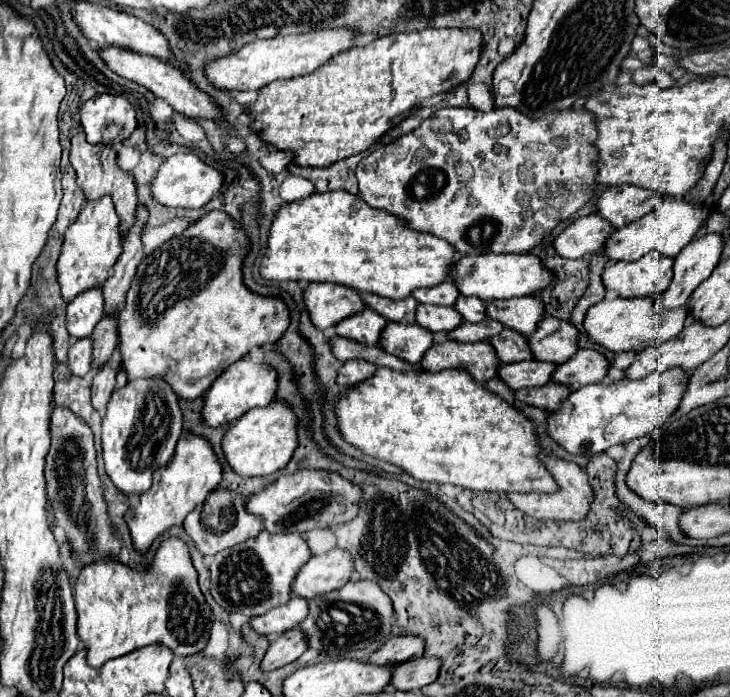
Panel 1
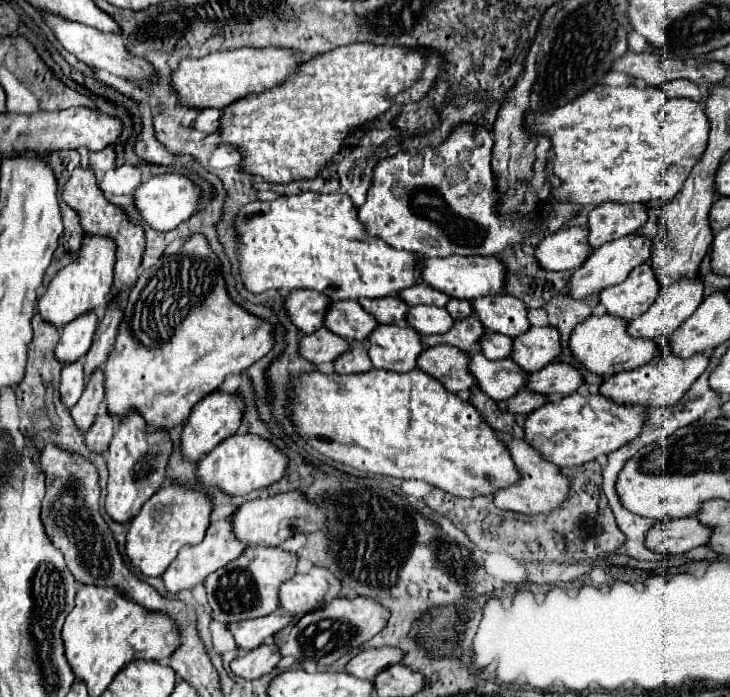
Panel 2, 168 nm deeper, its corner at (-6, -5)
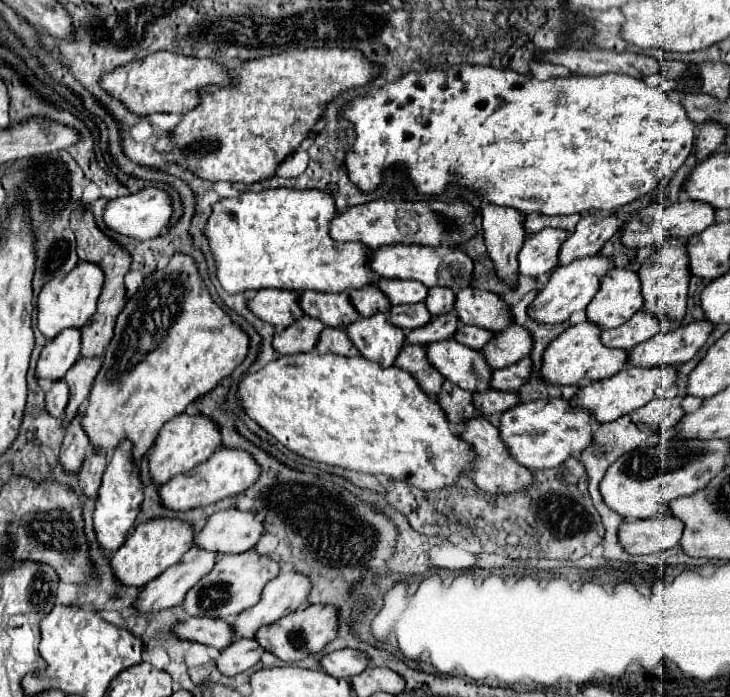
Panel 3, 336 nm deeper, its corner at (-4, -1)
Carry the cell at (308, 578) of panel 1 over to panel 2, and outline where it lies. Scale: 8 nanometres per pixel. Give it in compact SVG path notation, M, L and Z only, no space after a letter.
M312 566L306 574L296 574L290 582L282 584L280 608L288 614L302 616L318 610L326 600L338 596L342 588L340 578L324 566Z

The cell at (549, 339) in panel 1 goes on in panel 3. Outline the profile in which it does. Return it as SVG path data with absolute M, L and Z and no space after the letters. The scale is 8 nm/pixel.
M510 324L506 330L496 332L490 342L480 350L492 370L510 366L520 358L530 356L532 352L532 338L530 332L520 328L518 324Z

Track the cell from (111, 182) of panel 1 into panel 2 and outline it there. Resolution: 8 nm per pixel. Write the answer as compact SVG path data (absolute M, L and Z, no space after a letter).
M92 166L74 168L72 178L68 180L62 198L80 214L80 222L82 222L82 228L84 228L86 234L102 234L102 236L114 238L118 250L116 250L116 268L114 268L112 294L126 292L136 282L136 272L138 272L138 266L140 266L142 254L144 254L146 238L144 238L142 226L134 224L122 206L116 206L116 204L106 200L104 192L100 190L100 186L96 182L96 174L94 174Z

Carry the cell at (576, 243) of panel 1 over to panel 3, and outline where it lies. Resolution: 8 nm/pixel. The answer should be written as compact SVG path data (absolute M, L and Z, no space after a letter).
M544 228L524 240L524 246L518 254L520 274L522 276L542 276L550 274L558 264L558 250L568 238L566 230Z

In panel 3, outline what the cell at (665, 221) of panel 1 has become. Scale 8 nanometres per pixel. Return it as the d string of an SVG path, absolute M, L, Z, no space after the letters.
M592 256L592 258L584 258L580 262L572 262L568 266L560 266L554 268L550 274L548 284L544 286L544 290L538 292L538 296L534 298L534 302L528 306L528 316L540 324L560 324L566 322L570 318L572 312L576 310L584 310L584 306L588 306L588 302L594 298L596 290L598 290L598 280L600 274L608 272L612 268L612 262L604 256Z

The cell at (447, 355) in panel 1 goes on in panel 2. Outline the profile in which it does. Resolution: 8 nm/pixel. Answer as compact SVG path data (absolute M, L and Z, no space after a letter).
M440 344L424 350L424 354L418 358L418 368L442 380L450 392L466 394L470 388L478 386L478 380L470 372L470 356L470 352Z

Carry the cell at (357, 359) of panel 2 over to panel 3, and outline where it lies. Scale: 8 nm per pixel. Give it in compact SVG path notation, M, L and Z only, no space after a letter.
M324 328L320 332L316 350L320 354L340 354L340 356L360 356L360 352L352 346L352 342L348 342L346 338L346 330L336 330L336 328Z

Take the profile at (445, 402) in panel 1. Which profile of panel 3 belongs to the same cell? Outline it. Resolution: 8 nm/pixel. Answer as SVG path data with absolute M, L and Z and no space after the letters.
M318 352L288 354L278 356L254 374L246 374L238 384L236 398L244 414L290 452L320 464L376 476L384 474L394 480L406 480L420 490L440 490L454 484L458 476L468 472L468 458L472 458L472 450L468 450L468 446L464 446L458 434L450 428L438 402L430 400L430 396L416 386L412 374L396 366L384 368L364 356L346 358Z

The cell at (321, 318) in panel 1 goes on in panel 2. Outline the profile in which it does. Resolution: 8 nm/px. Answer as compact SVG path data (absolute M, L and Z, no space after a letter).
M292 290L286 296L286 310L292 322L304 334L312 334L324 326L326 310L330 304L332 300L326 294L318 294L316 290Z

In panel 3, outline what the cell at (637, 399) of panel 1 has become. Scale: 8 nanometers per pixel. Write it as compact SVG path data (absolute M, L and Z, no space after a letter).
M564 398L516 404L500 416L498 430L510 456L528 470L558 466L566 458L578 456L584 446L592 442L592 424L588 422L588 414L584 414L584 410L572 410Z

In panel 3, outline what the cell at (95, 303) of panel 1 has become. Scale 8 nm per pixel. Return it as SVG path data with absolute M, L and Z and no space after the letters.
M64 330L60 338L48 342L42 350L42 356L36 366L36 378L48 378L52 382L62 380L68 368L78 360L80 354L80 332L78 330Z

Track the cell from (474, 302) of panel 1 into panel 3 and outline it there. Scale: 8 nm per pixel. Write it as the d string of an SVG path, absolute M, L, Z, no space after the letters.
M436 286L436 288L428 288L428 296L426 296L426 300L424 300L424 304L426 304L426 308L428 308L428 312L432 314L432 316L436 316L436 314L446 314L446 312L450 312L452 310L452 306L454 306L454 292L450 290L450 288L440 288L440 286Z

